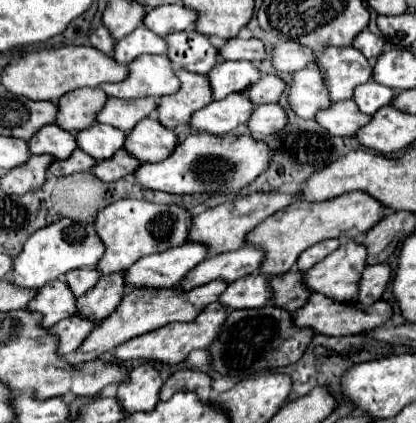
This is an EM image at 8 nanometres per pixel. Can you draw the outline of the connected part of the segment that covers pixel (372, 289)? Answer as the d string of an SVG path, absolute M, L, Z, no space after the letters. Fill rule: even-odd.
M379 263L379 265L369 265L363 271L363 279L361 279L361 287L359 287L359 301L363 305L371 305L377 299L381 299L383 291L387 289L389 281L391 281L391 265L387 263Z

